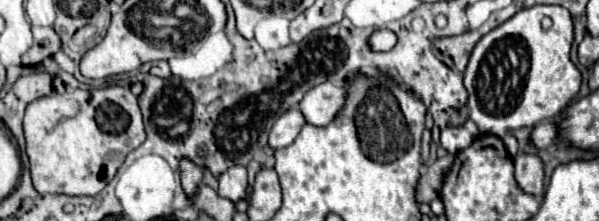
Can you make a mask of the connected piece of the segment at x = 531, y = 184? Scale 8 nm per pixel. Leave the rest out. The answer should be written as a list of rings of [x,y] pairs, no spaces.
[[[518,154],[514,158],[514,178],[518,182],[518,188],[522,188],[522,192],[542,198],[544,168],[542,168],[542,160],[538,156]]]

